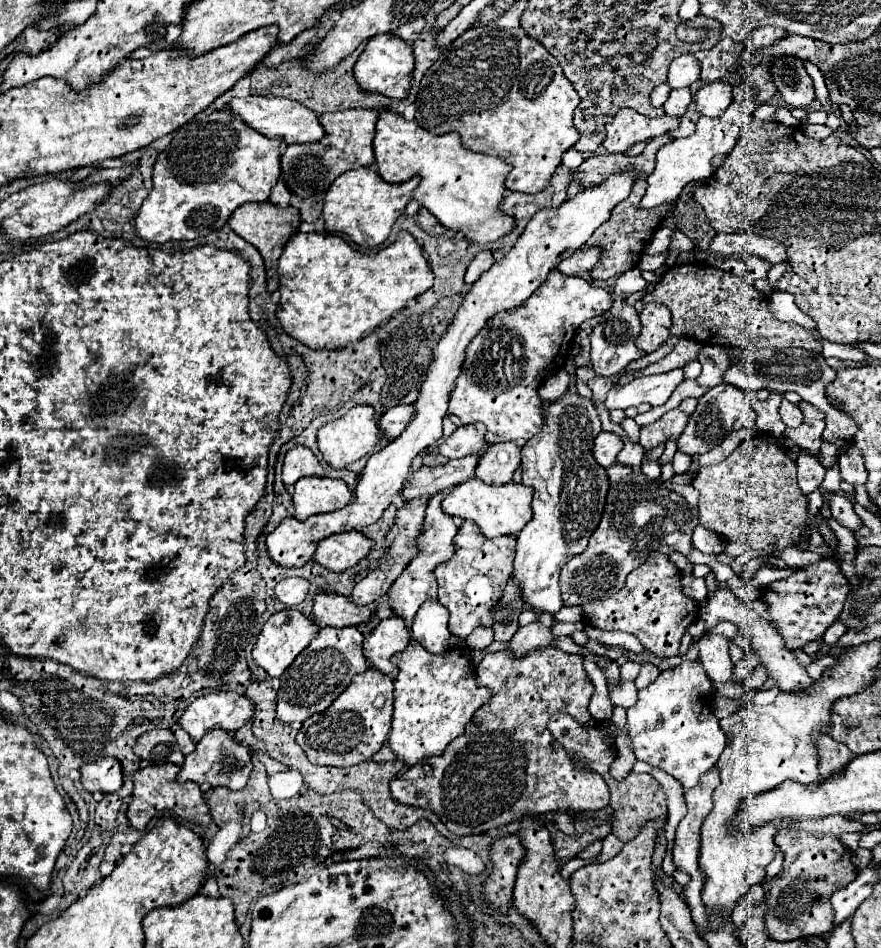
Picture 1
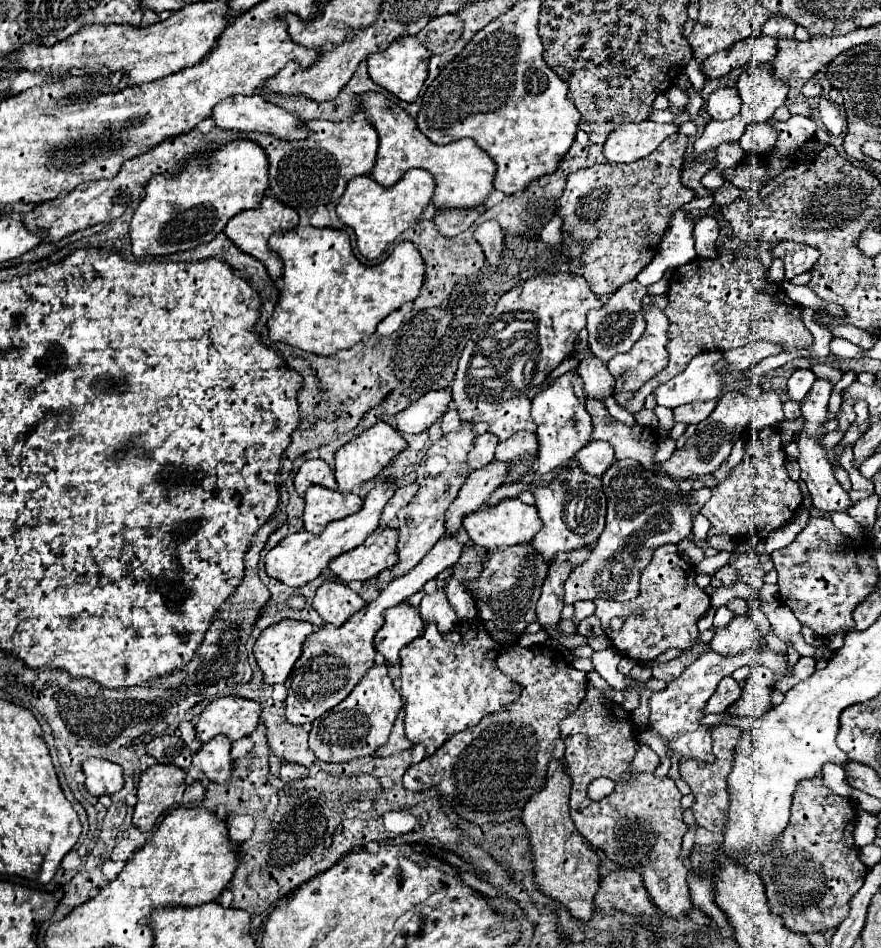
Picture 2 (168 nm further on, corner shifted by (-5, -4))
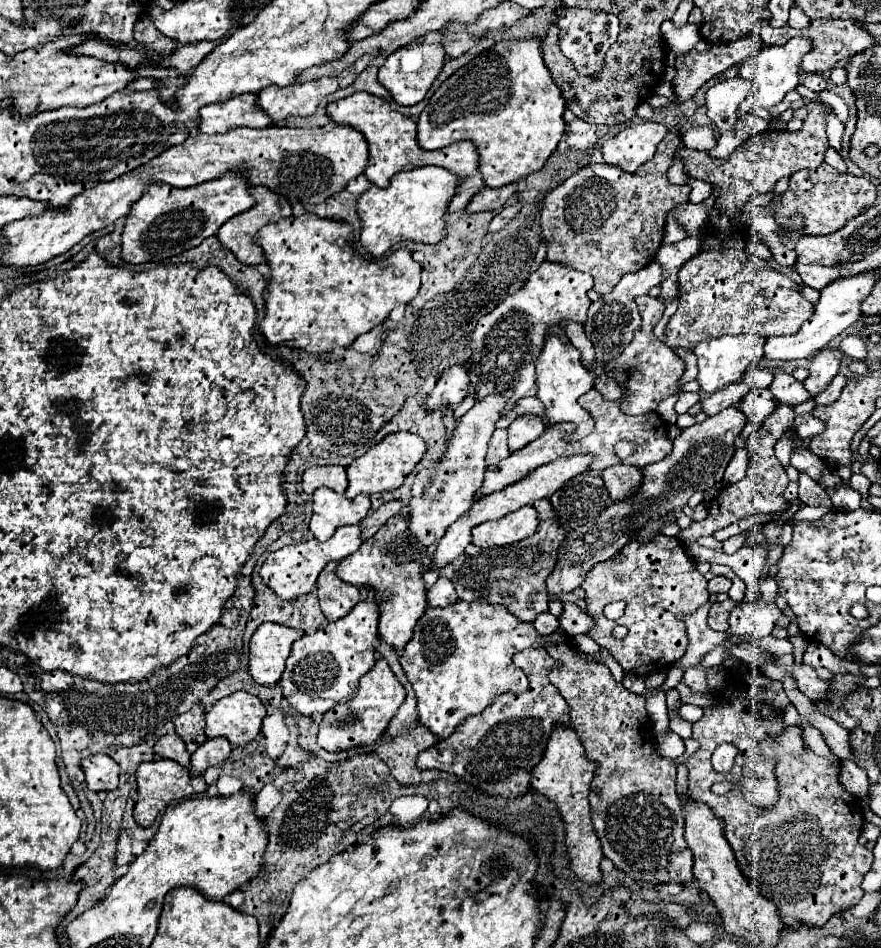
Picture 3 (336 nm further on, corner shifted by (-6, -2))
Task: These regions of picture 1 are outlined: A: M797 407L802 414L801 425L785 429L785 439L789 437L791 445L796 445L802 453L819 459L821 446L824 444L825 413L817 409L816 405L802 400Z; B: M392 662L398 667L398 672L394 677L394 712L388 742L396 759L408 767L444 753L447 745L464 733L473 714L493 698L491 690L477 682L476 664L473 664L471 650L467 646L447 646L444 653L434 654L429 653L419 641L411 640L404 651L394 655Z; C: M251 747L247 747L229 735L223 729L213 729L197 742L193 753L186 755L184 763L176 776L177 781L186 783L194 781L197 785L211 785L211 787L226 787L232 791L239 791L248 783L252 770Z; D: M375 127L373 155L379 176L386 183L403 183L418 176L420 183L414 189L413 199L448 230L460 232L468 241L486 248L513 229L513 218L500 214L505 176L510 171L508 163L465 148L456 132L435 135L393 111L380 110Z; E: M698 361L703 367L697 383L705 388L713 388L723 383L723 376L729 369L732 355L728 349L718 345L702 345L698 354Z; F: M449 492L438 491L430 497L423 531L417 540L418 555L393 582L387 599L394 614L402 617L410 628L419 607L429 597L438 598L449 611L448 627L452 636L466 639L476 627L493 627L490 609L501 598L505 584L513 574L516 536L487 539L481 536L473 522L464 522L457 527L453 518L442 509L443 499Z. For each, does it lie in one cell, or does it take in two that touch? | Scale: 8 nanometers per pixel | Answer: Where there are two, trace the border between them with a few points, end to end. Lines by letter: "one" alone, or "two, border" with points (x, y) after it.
A: one
B: one
C: one
D: one
E: one
F: two, border (459, 527), (452, 541), (452, 554), (433, 570), (438, 597)

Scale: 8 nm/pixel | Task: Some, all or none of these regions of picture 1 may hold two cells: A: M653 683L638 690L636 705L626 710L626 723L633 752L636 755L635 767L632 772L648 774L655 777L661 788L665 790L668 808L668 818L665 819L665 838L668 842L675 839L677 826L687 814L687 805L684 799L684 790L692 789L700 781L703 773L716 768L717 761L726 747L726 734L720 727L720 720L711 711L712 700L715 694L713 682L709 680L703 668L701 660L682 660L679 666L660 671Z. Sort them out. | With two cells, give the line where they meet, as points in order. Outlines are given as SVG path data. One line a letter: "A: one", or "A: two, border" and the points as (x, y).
A: two, border (638, 760), (664, 770), (684, 789)

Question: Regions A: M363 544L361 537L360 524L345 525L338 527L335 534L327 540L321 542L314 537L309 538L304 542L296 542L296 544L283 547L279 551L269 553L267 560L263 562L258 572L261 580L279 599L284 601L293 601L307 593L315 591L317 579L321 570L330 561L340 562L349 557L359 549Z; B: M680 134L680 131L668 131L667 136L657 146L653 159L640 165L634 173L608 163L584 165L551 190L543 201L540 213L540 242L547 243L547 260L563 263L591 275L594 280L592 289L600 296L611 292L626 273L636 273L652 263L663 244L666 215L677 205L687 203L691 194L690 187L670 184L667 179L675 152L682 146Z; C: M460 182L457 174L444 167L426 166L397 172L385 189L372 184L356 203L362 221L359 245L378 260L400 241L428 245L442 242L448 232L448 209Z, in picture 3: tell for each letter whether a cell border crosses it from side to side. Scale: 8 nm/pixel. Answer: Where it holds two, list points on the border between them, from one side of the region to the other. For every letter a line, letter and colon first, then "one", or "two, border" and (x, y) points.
A: one
B: one
C: one

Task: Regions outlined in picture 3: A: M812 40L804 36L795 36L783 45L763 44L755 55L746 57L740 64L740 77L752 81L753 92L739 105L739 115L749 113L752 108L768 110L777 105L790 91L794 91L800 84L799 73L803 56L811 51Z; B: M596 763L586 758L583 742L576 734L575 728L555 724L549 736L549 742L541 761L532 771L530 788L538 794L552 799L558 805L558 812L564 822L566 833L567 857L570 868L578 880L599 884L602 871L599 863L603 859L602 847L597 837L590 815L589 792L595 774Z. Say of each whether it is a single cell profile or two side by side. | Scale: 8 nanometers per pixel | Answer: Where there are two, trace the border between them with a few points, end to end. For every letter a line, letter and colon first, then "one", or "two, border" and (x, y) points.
A: one
B: one

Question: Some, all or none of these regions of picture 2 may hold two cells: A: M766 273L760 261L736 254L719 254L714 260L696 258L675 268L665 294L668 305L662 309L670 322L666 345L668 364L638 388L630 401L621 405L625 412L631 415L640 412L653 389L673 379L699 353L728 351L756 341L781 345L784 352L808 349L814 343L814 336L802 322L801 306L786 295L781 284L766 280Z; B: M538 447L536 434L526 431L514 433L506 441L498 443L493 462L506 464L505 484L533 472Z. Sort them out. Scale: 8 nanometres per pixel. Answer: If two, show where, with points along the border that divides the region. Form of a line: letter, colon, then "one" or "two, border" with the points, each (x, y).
A: one
B: one

